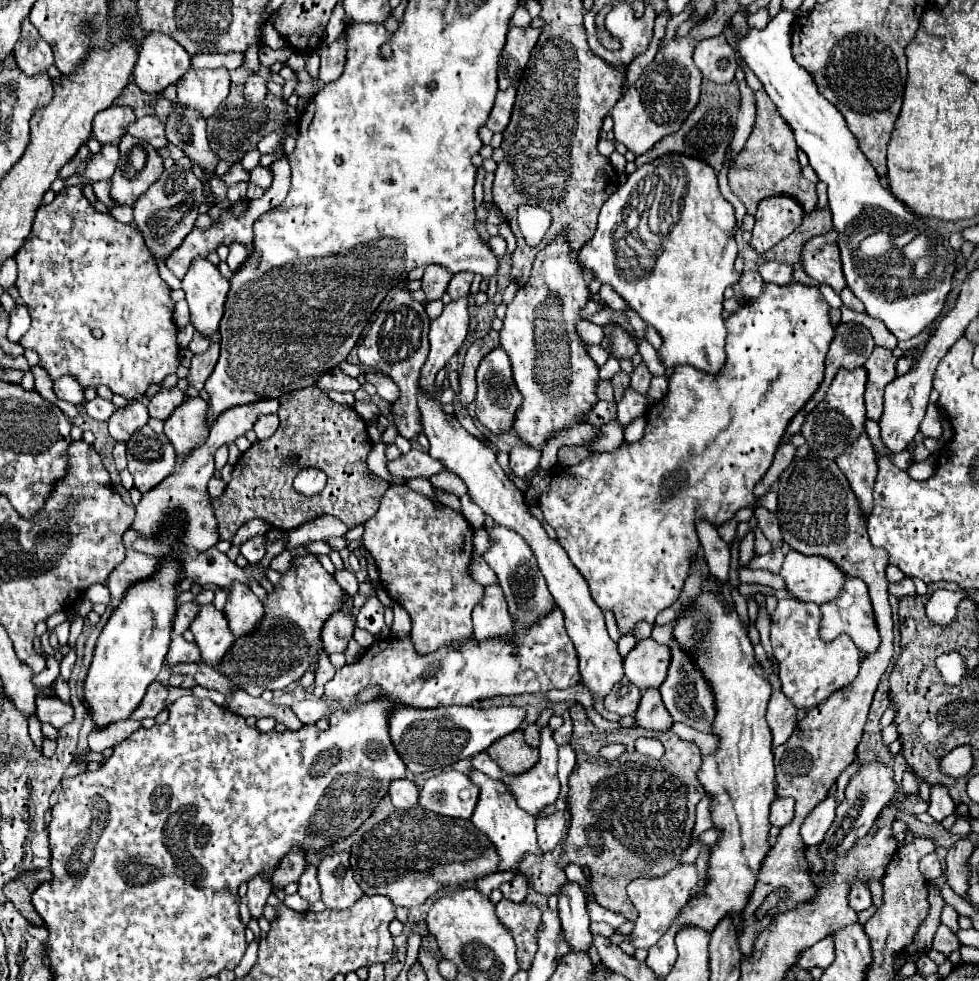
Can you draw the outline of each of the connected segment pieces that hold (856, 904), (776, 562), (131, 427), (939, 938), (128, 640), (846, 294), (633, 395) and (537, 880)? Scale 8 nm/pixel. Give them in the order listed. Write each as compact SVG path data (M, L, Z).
M855 884L855 888L849 892L849 904L857 912L869 908L869 890L863 884Z
M780 548L774 549L774 551L764 555L755 556L753 560L751 560L751 566L749 565L749 568L753 570L764 569L778 574L785 558L785 554Z
M131 400L125 408L119 408L115 416L111 416L109 436L115 442L127 442L133 436L133 432L137 432L147 424L147 420L149 420L147 406L143 402Z
M941 924L935 933L932 947L948 956L952 951L960 949L961 945L956 935L946 925Z
M173 552L161 560L161 568L151 580L139 582L127 590L119 608L113 610L109 622L105 624L83 682L83 696L97 728L105 728L117 720L127 720L145 696L147 686L161 672L171 642L169 636L171 620L175 616L177 584L179 560L177 552Z
M845 288L839 296L841 296L841 300L843 300L843 304L845 304L847 308L851 308L851 310L855 310L855 312L865 312L863 304L849 292L849 288Z
M627 388L623 392L623 398L617 402L617 418L623 426L627 426L633 418L643 416L647 410L647 400L643 394L635 392L633 388Z
M549 852L543 856L543 860L535 860L535 856L527 856L523 864L519 864L519 870L527 876L529 886L545 896L559 896L561 886L567 882L565 872L557 868L555 856Z

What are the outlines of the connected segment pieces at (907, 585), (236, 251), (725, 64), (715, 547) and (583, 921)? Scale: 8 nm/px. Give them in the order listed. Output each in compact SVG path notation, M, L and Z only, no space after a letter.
M903 578L897 584L889 584L889 594L903 598L903 596L915 596L915 584L911 578Z
M231 244L229 246L229 258L227 258L227 264L229 264L231 272L237 272L237 268L241 268L245 264L247 256L249 256L249 252L243 244Z
M723 34L701 40L695 46L693 60L705 80L713 80L713 82L721 84L721 82L731 82L735 78L737 58Z
M707 520L697 522L697 536L701 540L703 558L709 564L709 570L723 584L729 584L729 546L717 534L717 528Z
M567 882L563 886L561 898L559 898L559 918L561 918L561 930L563 936L573 952L587 952L593 934L589 930L589 914L585 908L585 896L579 884Z

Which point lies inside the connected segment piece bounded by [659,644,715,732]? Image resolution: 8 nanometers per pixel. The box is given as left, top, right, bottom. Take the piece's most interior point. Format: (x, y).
(685, 694)

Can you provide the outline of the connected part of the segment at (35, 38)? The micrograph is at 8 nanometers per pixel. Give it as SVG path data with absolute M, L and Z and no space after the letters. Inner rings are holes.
M23 20L21 24L21 36L15 44L15 60L27 76L35 76L35 72L43 72L54 63L51 46L39 36L39 32L35 32L35 26L29 20Z

